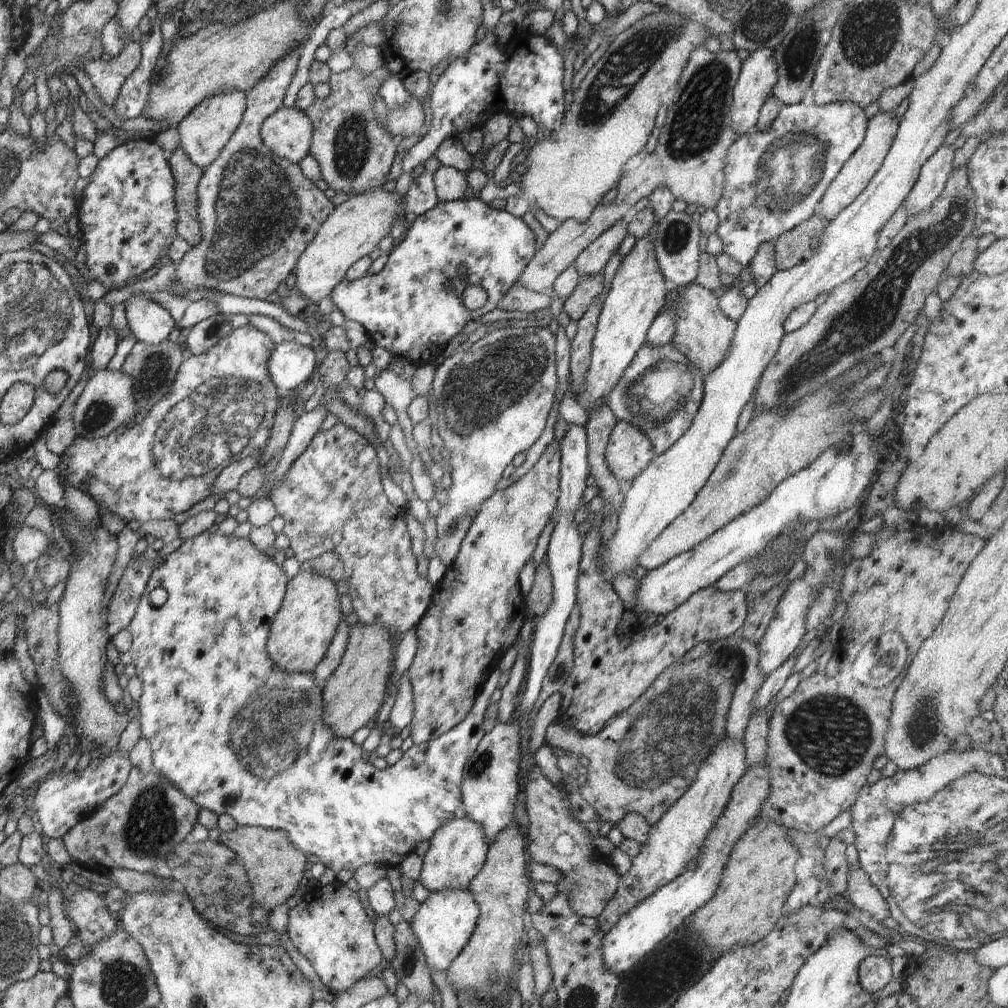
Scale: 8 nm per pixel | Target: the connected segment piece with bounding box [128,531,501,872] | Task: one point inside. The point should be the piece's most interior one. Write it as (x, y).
(234, 733)

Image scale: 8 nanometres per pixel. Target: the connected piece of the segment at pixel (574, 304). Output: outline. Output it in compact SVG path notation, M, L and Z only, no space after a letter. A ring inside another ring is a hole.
M602 273L581 277L576 288L563 302L564 309L568 312L571 320L579 321L602 290L604 290Z

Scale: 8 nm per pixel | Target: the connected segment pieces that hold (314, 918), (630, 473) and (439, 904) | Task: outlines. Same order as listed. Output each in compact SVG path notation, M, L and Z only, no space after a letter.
M338 880L307 892L302 901L289 910L288 936L300 954L314 967L321 981L338 993L348 990L355 982L382 962L382 953L375 939L373 922L360 902L357 892Z
M617 421L605 450L608 468L617 480L633 481L655 456L653 444L644 433L626 421Z
M442 889L430 892L412 918L412 930L417 936L430 969L447 971L452 961L462 952L474 934L479 917L479 906L468 889Z

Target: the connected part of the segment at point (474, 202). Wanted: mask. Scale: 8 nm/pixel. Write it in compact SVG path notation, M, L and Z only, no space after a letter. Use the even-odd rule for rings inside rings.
M475 195L472 199L462 198L455 201L439 202L434 206L434 208L428 210L428 212L417 216L416 220L412 223L412 227L409 228L407 235L404 237L404 240L402 240L402 242L389 254L388 261L381 272L375 275L366 274L355 281L349 281L344 278L342 279L342 282L339 282L333 288L333 291L329 295L332 297L335 308L340 309L346 319L360 322L364 327L368 338L376 345L384 347L397 358L410 360L417 366L437 364L441 360L441 352L445 350L447 344L452 338L454 338L454 336L462 332L462 329L467 322L476 321L483 314L497 308L500 299L504 298L504 295L517 284L519 276L524 272L524 269L532 260L535 252L535 240L532 230L526 225L526 223L524 223L524 221L522 221L522 219L511 215L506 209L497 211L484 203L478 195ZM460 264L464 264L464 266L466 266L466 278L468 278L468 280L466 280L467 283L458 275L458 266L460 266ZM447 282L452 282L453 284L453 287L450 290L446 288ZM469 284L472 284L472 286L480 286L482 290L486 290L486 294L488 295L485 305L475 311L469 310L462 303L462 292Z

